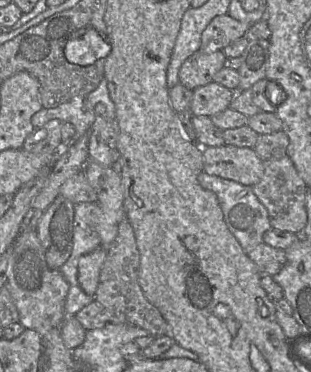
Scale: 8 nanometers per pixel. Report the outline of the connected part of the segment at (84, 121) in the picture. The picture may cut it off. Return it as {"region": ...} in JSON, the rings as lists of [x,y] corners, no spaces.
{"region":[[[105,77],[87,96],[75,96],[55,108],[42,108],[32,116],[31,123],[34,128],[42,128],[52,119],[71,123],[75,128],[75,134],[69,141],[62,142],[62,149],[68,149],[92,126],[96,118],[95,105],[97,103],[103,103],[106,106],[106,112],[103,115],[106,120],[116,119],[115,105],[109,95]]]}

